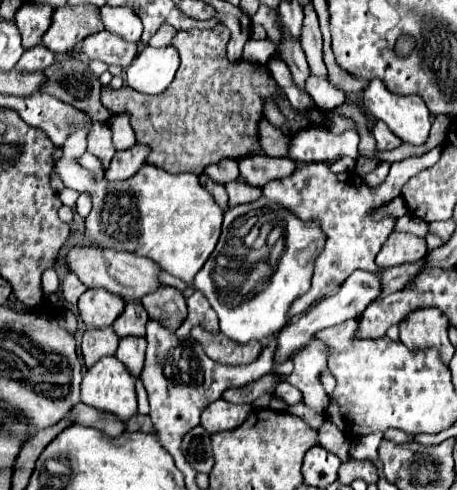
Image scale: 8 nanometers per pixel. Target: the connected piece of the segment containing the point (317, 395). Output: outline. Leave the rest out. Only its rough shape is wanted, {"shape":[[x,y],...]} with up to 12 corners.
{"shape":[[311,340],[283,376],[301,390],[305,406],[325,412],[329,396],[319,374],[327,348]]}

